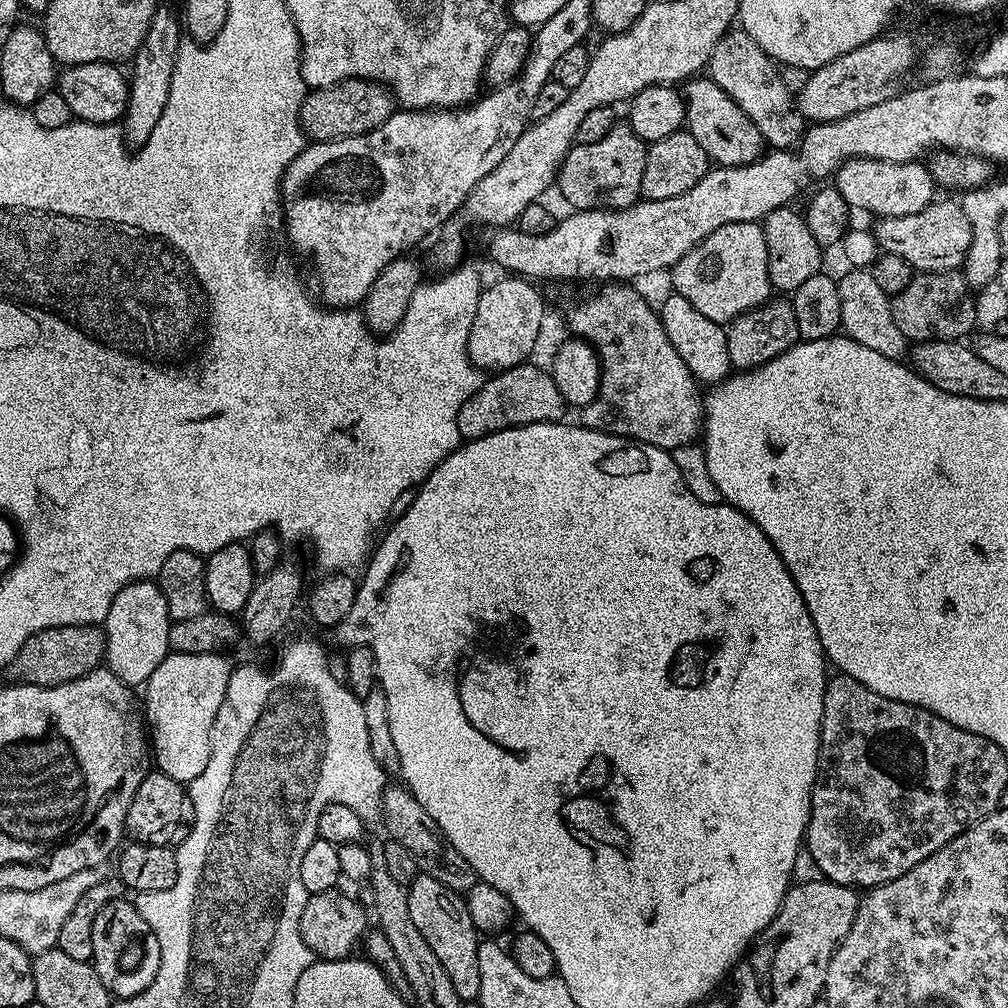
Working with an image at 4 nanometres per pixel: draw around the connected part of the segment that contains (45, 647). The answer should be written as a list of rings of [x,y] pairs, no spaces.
[[[95,624],[58,626],[34,634],[20,647],[20,653],[12,659],[10,671],[21,684],[34,686],[58,686],[74,682],[87,672],[94,672],[105,663],[104,634]]]

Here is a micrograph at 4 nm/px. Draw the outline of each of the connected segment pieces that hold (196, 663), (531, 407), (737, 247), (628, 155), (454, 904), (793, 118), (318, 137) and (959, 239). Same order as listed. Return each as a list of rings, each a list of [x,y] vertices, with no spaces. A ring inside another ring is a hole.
[[[170,652],[144,685],[146,696],[142,700],[150,746],[154,748],[152,756],[157,769],[175,781],[192,783],[209,762],[214,718],[222,706],[234,667],[228,658],[223,653]]]
[[[525,362],[497,371],[481,383],[480,388],[458,410],[458,430],[465,441],[477,440],[491,432],[517,428],[523,424],[558,424],[565,419],[564,395],[554,382],[551,371]]]
[[[755,220],[750,222],[730,222],[726,226],[718,226],[714,234],[710,234],[690,254],[686,254],[670,270],[675,295],[686,298],[699,312],[706,314],[714,322],[729,325],[744,312],[765,304],[773,295],[774,289],[768,273],[768,255],[766,254],[766,238],[764,229]]]
[[[618,122],[606,134],[606,138],[598,138],[598,142],[589,144],[573,143],[571,150],[566,154],[558,173],[558,188],[576,210],[585,208],[628,208],[641,199],[642,174],[646,170],[646,154],[648,153],[645,141],[634,134],[632,127],[626,122]]]
[[[427,874],[416,875],[411,884],[407,885],[407,890],[410,918],[414,926],[418,926],[422,938],[426,938],[430,950],[434,950],[438,962],[442,962],[451,984],[454,985],[454,994],[458,994],[462,1002],[479,1001],[482,974],[478,974],[478,946],[482,940],[471,921],[465,897],[442,886],[438,878]]]
[[[743,30],[729,31],[723,36],[714,50],[714,54],[708,59],[707,75],[717,86],[730,97],[735,104],[742,106],[742,110],[758,126],[758,130],[764,136],[765,145],[772,150],[792,150],[799,145],[805,131],[806,121],[804,115],[797,108],[793,93],[788,93],[784,80],[780,77],[781,69],[769,58],[760,47],[746,35]]]
[[[341,80],[325,88],[311,89],[300,107],[300,129],[309,141],[341,140],[380,128],[394,111],[394,97],[375,80]]]
[[[933,199],[918,214],[902,214],[902,218],[885,216],[875,221],[874,235],[876,243],[884,252],[893,252],[895,256],[902,257],[917,273],[922,272],[950,272],[963,265],[966,254],[970,250],[972,241],[972,227],[966,214],[962,214],[962,206],[955,200]]]

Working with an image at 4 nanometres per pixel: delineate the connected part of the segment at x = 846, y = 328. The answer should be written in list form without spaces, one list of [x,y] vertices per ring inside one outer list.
[[[848,270],[844,277],[839,277],[840,297],[842,298],[842,318],[840,327],[843,335],[849,336],[854,342],[862,346],[870,346],[876,355],[885,356],[891,360],[903,361],[910,348],[908,341],[898,330],[892,313],[890,297],[874,282],[871,271]]]

